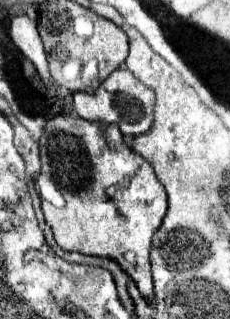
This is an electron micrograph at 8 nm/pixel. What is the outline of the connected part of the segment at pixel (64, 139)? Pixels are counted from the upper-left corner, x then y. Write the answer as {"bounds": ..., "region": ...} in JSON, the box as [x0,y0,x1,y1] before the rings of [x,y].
{"bounds":[39,116,167,300],"region":[[[75,116],[49,118],[39,140],[39,150],[43,174],[55,182],[65,198],[63,208],[43,202],[45,222],[53,230],[57,244],[63,250],[117,260],[135,280],[139,292],[147,300],[153,300],[149,250],[151,236],[167,212],[167,194],[149,162],[129,150],[117,126]]]}

